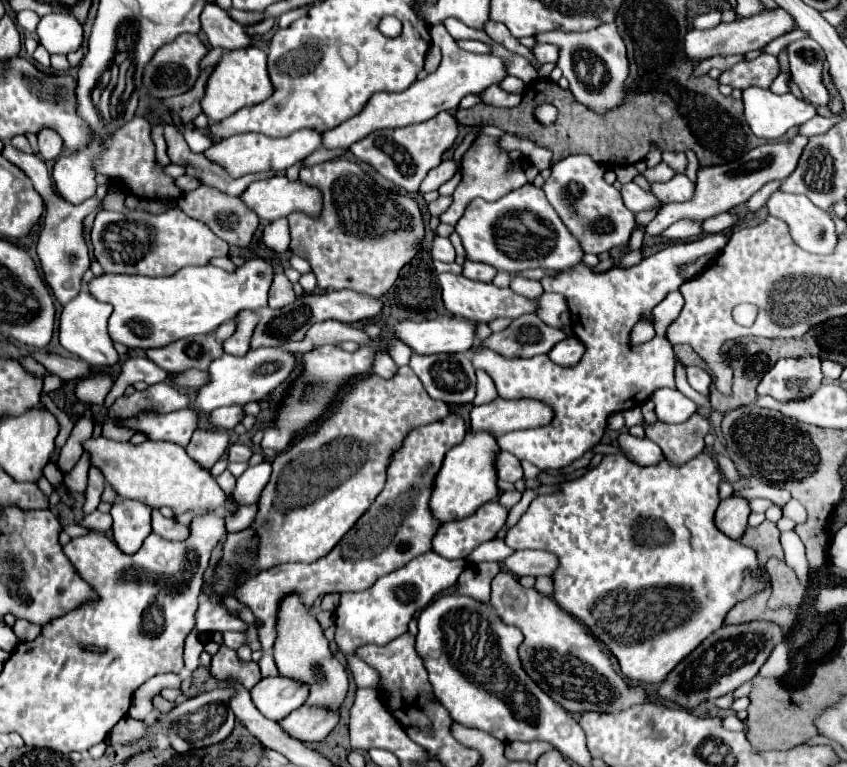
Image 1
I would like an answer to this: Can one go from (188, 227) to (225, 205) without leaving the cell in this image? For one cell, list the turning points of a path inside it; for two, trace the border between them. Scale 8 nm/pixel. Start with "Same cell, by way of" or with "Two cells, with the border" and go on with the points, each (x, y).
Two cells, with the border (176, 206), (188, 216), (194, 218), (194, 220), (206, 223), (206, 226), (218, 238), (221, 238), (229, 245)

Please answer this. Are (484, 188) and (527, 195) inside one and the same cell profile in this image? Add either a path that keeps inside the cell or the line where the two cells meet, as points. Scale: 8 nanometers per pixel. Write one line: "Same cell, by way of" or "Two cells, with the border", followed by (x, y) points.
Two cells, with the border (455, 227), (458, 220), (464, 215), (470, 202), (473, 202), (475, 199), (495, 202), (528, 183)

